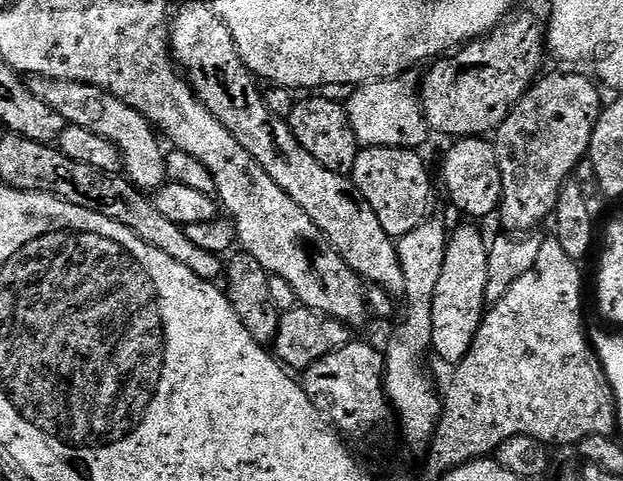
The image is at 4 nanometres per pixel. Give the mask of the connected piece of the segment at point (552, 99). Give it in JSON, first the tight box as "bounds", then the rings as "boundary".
{"bounds":[494,74,602,236],"boundary":[[[546,74],[533,82],[510,116],[494,132],[498,168],[502,168],[498,219],[512,236],[535,231],[532,230],[535,226],[555,215],[562,188],[573,177],[576,166],[588,157],[592,133],[602,109],[601,87],[591,77]]]}

